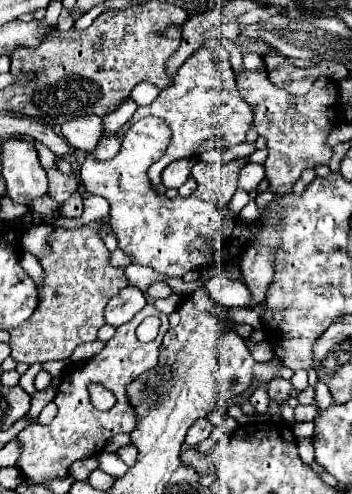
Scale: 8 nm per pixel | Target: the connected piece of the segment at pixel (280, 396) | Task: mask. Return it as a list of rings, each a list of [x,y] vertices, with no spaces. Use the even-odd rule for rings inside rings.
[[[276,377],[268,383],[268,395],[271,401],[278,401],[278,403],[286,402],[290,396],[290,389],[292,389],[292,383],[282,379],[282,377]]]

